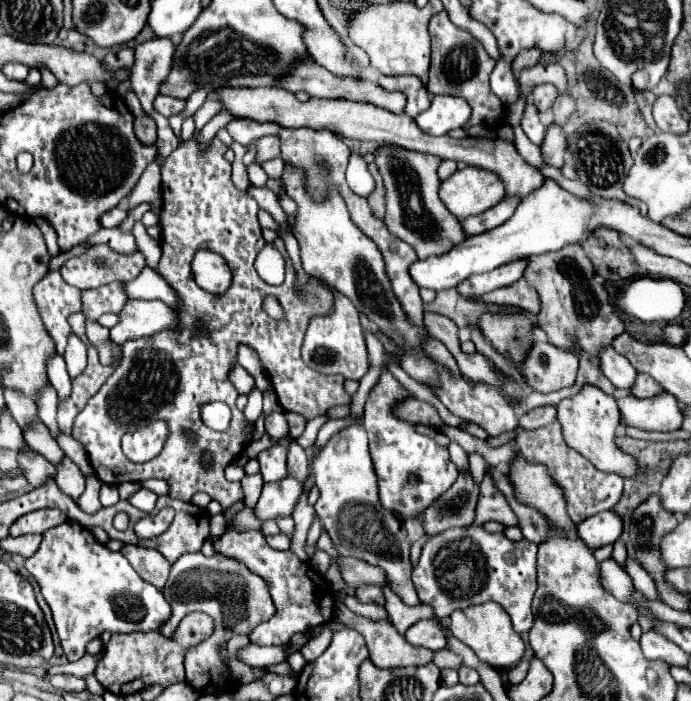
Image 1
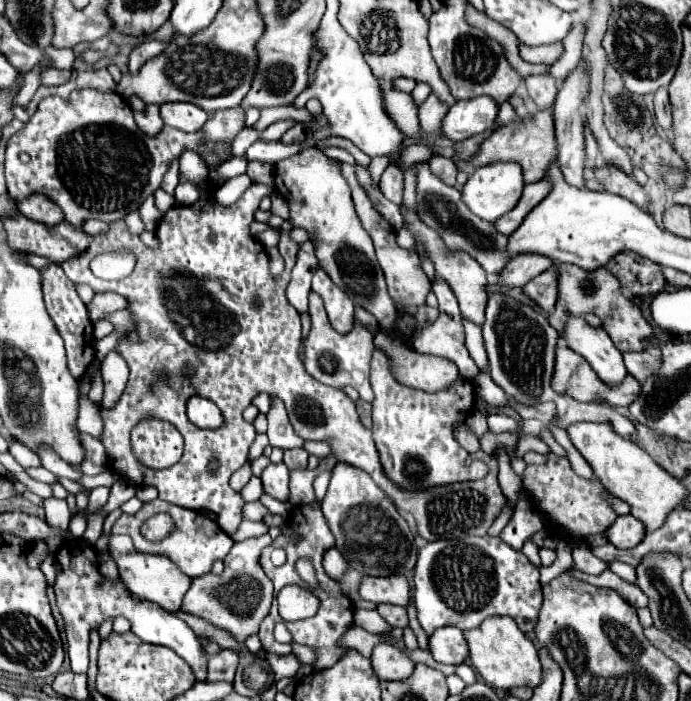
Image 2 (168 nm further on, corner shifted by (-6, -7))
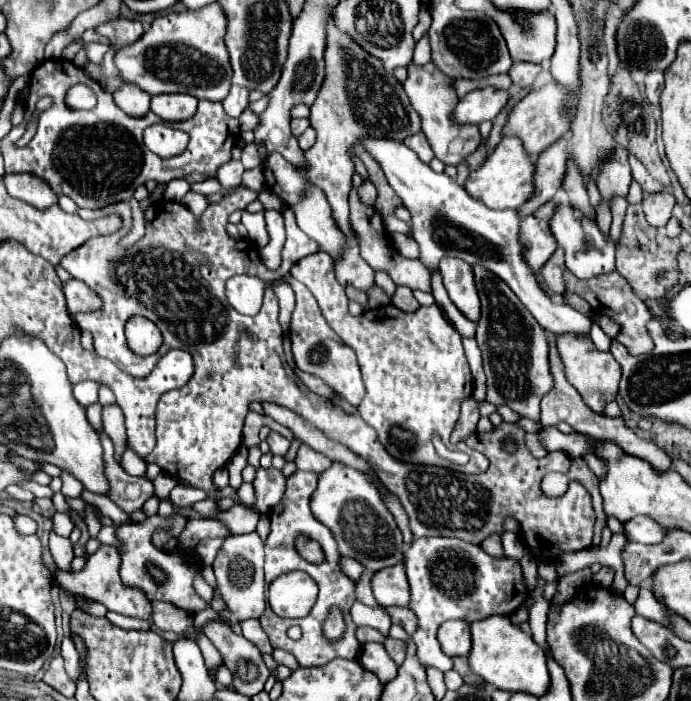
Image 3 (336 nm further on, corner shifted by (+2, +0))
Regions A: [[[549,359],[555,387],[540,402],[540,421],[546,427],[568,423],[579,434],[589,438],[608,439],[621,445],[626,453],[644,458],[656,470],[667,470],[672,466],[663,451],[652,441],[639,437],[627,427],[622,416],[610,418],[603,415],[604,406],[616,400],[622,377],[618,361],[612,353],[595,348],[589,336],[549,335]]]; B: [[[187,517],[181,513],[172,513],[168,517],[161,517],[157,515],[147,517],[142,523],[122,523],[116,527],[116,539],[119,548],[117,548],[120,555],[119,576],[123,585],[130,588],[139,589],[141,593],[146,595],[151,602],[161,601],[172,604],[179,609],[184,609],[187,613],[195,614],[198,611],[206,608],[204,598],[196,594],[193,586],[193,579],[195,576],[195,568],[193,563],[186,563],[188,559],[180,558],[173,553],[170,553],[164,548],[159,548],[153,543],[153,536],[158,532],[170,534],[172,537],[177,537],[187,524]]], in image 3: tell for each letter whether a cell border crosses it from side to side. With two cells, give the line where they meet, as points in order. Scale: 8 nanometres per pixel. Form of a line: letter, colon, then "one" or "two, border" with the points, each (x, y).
A: two, border (555, 336), (554, 348), (561, 360), (567, 382), (589, 408), (602, 414)
B: one

